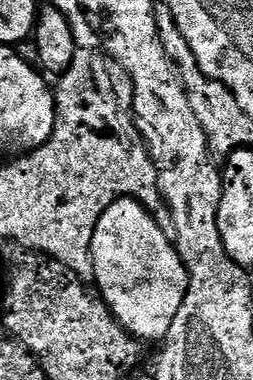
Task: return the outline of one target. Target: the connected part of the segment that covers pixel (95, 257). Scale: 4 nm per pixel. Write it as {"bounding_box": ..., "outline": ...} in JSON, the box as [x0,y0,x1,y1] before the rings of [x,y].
{"bounding_box":[90,199,189,340],"outline":[[[119,199],[99,217],[90,243],[90,253],[91,273],[97,278],[97,287],[102,295],[100,298],[113,318],[135,339],[164,340],[171,329],[171,321],[175,321],[175,313],[179,313],[183,305],[185,290],[189,287],[189,270],[185,268],[181,254],[178,253],[174,240],[167,234],[166,228],[159,226],[149,210],[136,199]]]}

